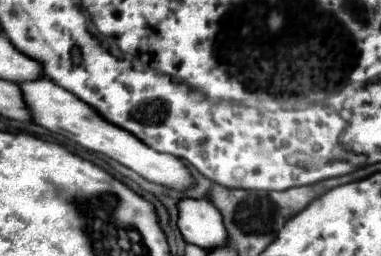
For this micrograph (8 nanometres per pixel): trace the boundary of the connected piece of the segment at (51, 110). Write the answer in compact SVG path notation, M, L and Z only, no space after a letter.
M40 78L36 82L24 82L24 84L20 84L20 88L22 88L26 104L30 106L32 114L34 114L36 124L48 128L50 132L62 134L64 138L80 144L86 150L106 154L108 158L112 158L112 160L120 162L122 166L134 170L142 178L146 178L146 180L150 180L154 184L162 184L162 186L166 186L170 190L186 192L186 190L196 186L196 180L192 178L190 170L182 164L180 158L174 158L170 154L162 154L162 152L150 150L150 146L146 146L134 134L130 134L130 132L114 126L112 122L104 120L92 106L82 102L72 92L64 90L62 86L58 86L50 78Z

